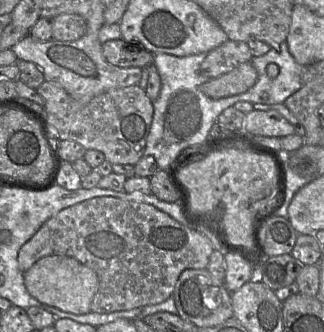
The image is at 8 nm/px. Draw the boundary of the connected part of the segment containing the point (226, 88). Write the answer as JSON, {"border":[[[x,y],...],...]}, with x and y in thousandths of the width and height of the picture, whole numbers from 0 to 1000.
{"border":[[[772,187],[747,190],[716,214],[645,238],[617,259],[617,274],[657,301],[756,280],[793,247],[790,208]]]}

